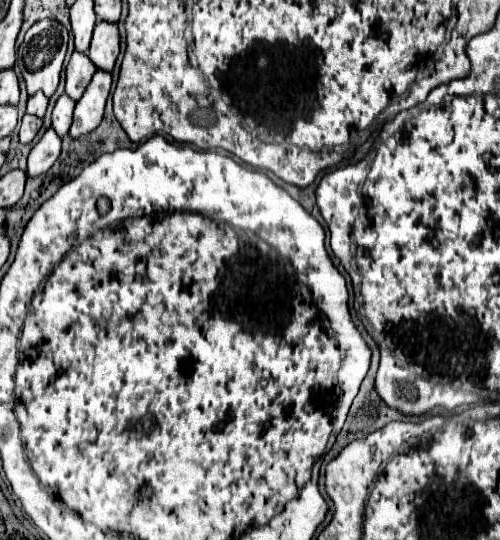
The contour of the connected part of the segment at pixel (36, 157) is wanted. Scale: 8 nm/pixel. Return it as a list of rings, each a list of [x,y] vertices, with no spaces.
[[[48,128],[46,134],[40,138],[40,142],[30,150],[28,156],[28,176],[40,176],[52,168],[52,164],[60,156],[60,136]]]

